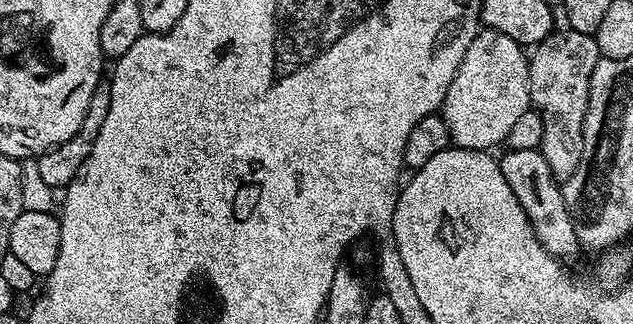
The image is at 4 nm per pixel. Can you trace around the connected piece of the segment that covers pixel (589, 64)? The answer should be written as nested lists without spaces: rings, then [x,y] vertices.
[[[571,27],[564,31],[554,30],[542,44],[532,49],[529,56],[529,102],[543,122],[540,149],[551,174],[559,182],[569,180],[571,174],[579,170],[591,74],[603,58],[596,35],[579,34]]]

